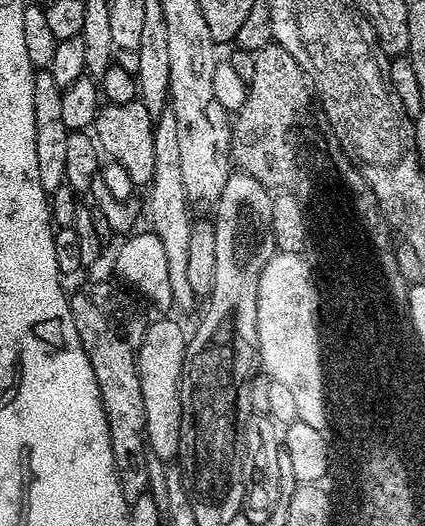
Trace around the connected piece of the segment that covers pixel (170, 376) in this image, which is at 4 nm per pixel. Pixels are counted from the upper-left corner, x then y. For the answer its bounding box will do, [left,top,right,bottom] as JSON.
[136,319,189,461]

